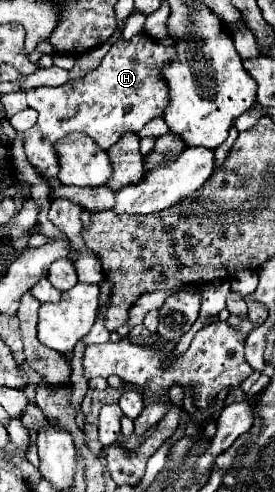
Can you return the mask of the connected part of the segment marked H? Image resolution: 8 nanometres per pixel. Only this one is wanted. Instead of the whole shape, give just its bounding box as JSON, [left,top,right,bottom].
[24,33,176,179]

